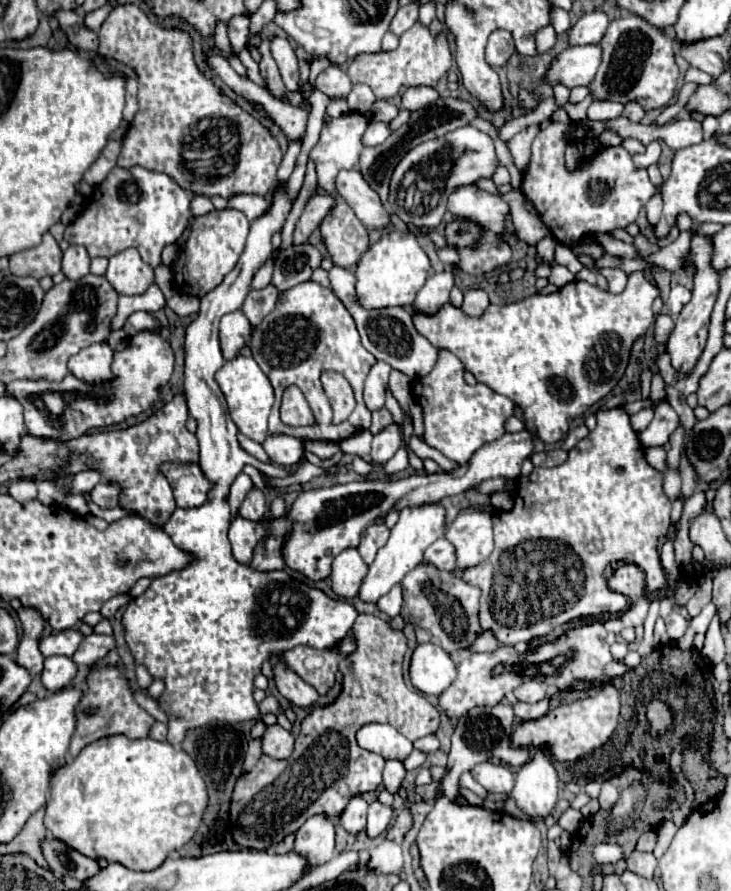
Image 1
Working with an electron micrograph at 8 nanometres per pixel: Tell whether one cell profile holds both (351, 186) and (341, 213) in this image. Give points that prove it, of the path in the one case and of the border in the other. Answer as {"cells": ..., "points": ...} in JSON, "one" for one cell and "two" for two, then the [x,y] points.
{"cells":"two","points":[[337,199],[345,201],[368,230]]}

